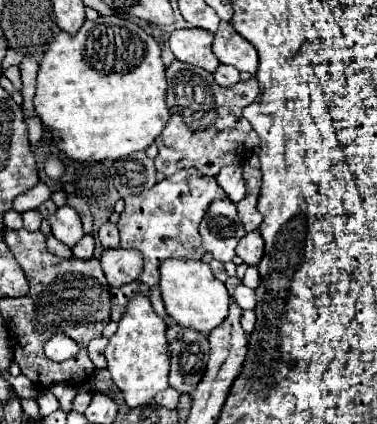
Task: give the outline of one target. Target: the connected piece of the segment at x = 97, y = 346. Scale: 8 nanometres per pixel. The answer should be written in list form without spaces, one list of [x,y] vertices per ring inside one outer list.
[[[95,338],[89,342],[87,350],[89,350],[89,358],[91,362],[95,364],[95,368],[107,368],[107,362],[105,362],[105,356],[103,356],[103,350],[107,346],[107,338]]]

